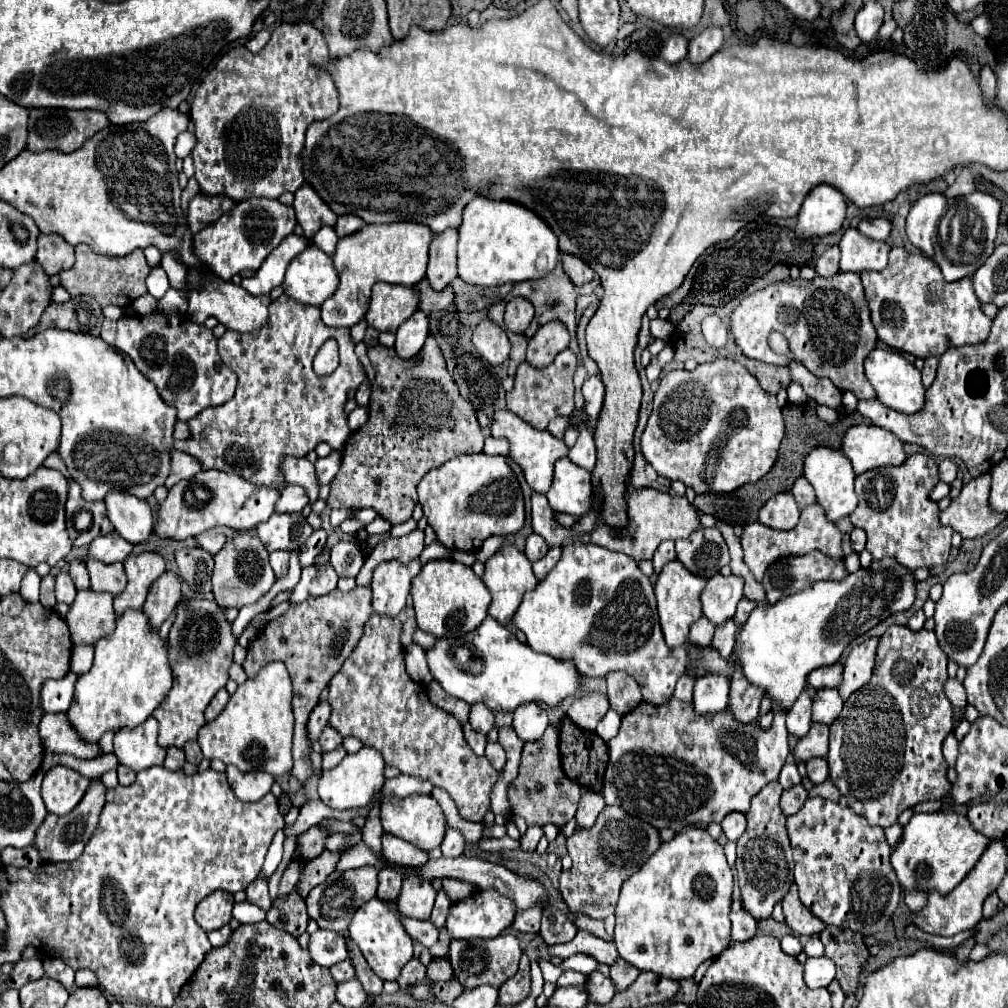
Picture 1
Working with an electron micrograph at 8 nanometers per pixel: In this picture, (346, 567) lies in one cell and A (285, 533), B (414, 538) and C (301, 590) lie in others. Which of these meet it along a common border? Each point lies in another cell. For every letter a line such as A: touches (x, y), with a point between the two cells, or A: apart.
A: apart
B: touches (362, 565)
C: touches (334, 569)

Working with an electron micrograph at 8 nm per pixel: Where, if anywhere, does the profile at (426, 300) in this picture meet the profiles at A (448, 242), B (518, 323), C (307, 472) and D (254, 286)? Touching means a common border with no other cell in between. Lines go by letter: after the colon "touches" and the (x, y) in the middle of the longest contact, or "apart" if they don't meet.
A: touches (432, 287)
B: apart
C: apart
D: apart

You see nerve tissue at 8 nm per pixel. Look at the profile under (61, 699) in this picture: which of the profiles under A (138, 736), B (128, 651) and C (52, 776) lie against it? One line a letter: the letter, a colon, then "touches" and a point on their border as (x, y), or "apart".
A: apart
B: touches (73, 694)
C: apart

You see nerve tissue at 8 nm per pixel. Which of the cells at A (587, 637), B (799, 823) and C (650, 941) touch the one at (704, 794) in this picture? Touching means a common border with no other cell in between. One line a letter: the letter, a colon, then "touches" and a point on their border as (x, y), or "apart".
A: touches (656, 705)
B: apart
C: touches (690, 827)

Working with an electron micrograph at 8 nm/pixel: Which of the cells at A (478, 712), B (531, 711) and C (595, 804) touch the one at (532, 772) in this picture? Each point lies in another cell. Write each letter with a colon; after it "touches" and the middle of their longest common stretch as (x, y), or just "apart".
A: apart
B: touches (540, 737)
C: touches (578, 802)

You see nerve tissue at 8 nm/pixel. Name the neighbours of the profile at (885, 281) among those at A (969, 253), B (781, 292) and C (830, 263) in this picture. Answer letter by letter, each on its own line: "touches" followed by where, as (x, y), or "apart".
A: touches (940, 269)
B: touches (868, 306)
C: apart

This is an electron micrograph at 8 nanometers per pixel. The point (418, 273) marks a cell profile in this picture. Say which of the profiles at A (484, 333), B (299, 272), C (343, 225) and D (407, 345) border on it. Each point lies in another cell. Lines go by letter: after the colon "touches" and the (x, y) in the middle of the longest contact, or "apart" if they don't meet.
A: apart
B: touches (338, 282)
C: touches (353, 232)
D: apart

